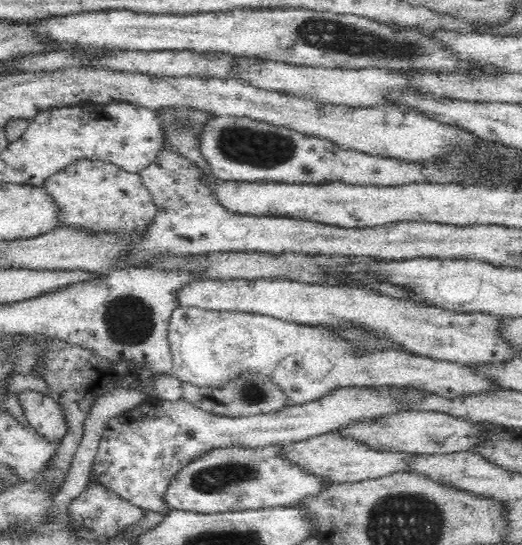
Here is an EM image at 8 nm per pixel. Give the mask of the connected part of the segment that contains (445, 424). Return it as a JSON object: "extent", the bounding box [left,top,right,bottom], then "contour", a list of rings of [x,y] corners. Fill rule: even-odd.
{"extent":[332,411,478,455],"contour":[[[398,411],[386,413],[382,417],[359,418],[358,421],[340,425],[332,429],[334,435],[342,439],[358,440],[376,452],[400,452],[405,454],[430,455],[432,453],[454,453],[467,451],[478,442],[478,424],[470,420],[446,415],[444,412]]]}

